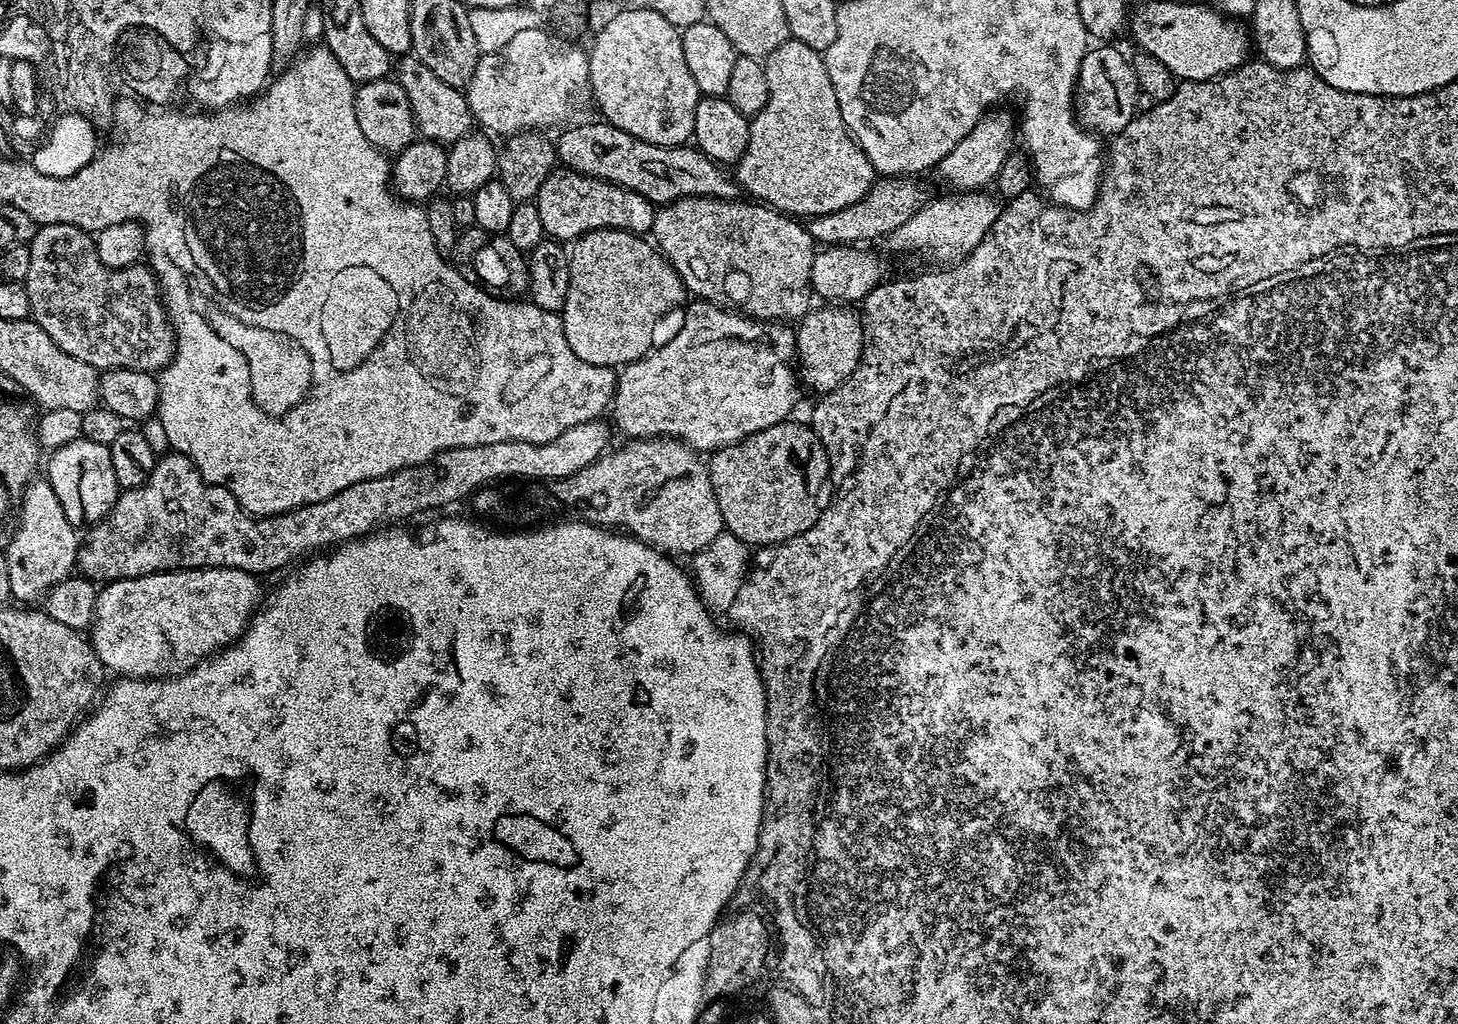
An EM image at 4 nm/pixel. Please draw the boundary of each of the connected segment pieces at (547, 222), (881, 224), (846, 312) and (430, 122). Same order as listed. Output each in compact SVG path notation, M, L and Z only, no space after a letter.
M563 166L557 167L550 178L542 182L542 190L538 190L534 203L538 218L542 218L545 237L561 242L575 242L587 232L603 228L648 234L656 217L656 208L642 194L611 184L608 180L569 172Z
M880 176L873 179L872 189L866 193L863 200L826 216L811 217L806 224L807 230L820 246L860 246L864 244L863 240L876 240L888 233L895 234L904 225L905 218L925 203L924 188L916 180L919 179L898 176Z
M822 307L826 308L820 308L817 312L816 309L809 311L803 317L797 333L797 351L798 360L805 364L805 382L813 384L820 394L827 394L836 391L844 381L850 379L859 366L866 349L866 328L861 313L851 312L851 307Z
M415 54L399 57L394 68L394 76L406 90L406 98L410 98L410 106L416 115L421 137L451 146L454 141L473 131L474 121L467 95L461 89L451 88L449 84L442 82L442 78L438 78L438 74L427 68Z

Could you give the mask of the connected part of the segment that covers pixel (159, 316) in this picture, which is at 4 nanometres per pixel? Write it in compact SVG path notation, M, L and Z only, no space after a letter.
M41 224L37 227L30 250L30 271L23 280L30 294L31 319L35 320L66 354L94 366L98 370L129 368L155 373L172 361L174 329L162 307L158 277L151 267L137 262L131 267L112 271L96 253L96 241L84 229L73 224Z

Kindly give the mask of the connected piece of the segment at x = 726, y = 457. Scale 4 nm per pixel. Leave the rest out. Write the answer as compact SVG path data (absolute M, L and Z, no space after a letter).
M785 418L779 420L774 426L766 426L766 430L758 430L754 434L747 436L745 440L739 440L737 444L731 444L725 448L717 448L715 452L707 457L708 473L710 482L714 486L714 498L718 498L718 510L724 519L725 529L734 534L735 538L741 539L747 546L754 546L757 549L771 548L777 544L785 544L787 540L793 540L795 536L801 536L806 530L810 530L816 525L818 507L816 508L816 496L812 493L812 488L808 485L808 467L812 464L812 455L818 452L818 437L811 427L799 424L796 418Z

